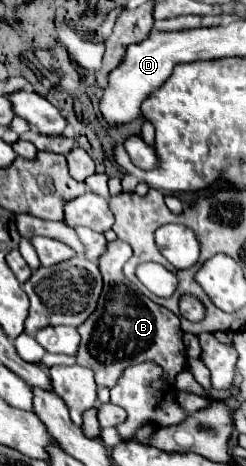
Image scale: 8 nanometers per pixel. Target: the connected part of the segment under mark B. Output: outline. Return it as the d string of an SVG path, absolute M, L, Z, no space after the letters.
M123 240L109 242L107 252L99 258L103 292L91 318L77 326L77 332L81 334L81 344L75 356L77 364L95 372L99 388L113 388L119 374L123 374L127 366L153 360L163 368L163 378L175 386L177 374L187 368L187 350L181 340L183 330L179 326L179 318L147 296L137 296L133 290L129 290L129 282L123 276L123 266L129 258L131 246L127 246Z

